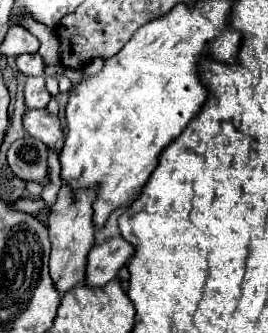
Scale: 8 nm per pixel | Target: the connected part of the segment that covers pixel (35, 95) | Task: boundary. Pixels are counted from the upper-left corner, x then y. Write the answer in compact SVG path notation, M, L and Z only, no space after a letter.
M27 78L25 84L25 106L27 108L47 108L51 94L45 88L43 78Z

